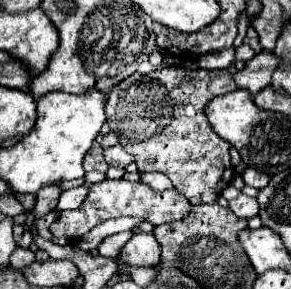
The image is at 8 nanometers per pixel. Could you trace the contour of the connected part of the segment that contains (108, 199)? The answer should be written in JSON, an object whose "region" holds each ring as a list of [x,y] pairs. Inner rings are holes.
{"region":[[[105,179],[101,183],[91,185],[87,199],[83,201],[85,205],[73,211],[61,211],[59,217],[51,223],[49,231],[53,233],[53,237],[67,237],[67,239],[79,239],[85,233],[89,233],[95,225],[113,219],[113,217],[123,217],[123,215],[131,215],[131,217],[141,217],[149,223],[155,225],[155,219],[159,219],[161,223],[171,223],[171,221],[179,221],[183,217],[187,217],[191,205],[189,201],[177,193],[175,189],[169,189],[165,193],[155,193],[151,191],[143,181],[139,183],[131,183],[125,179]]]}

